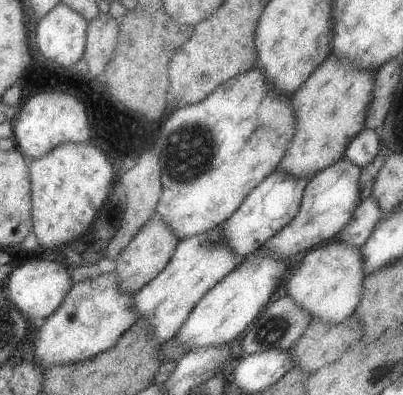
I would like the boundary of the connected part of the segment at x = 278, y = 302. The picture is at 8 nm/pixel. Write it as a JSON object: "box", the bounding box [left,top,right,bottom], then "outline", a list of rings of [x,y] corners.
{"box":[240,293,313,355],"outline":[[[284,293],[276,296],[240,337],[240,342],[244,346],[244,354],[242,355],[258,354],[271,348],[286,350],[294,346],[298,338],[306,332],[313,319],[313,316],[306,309],[297,305],[296,302],[297,300],[291,299],[290,295]]]}

